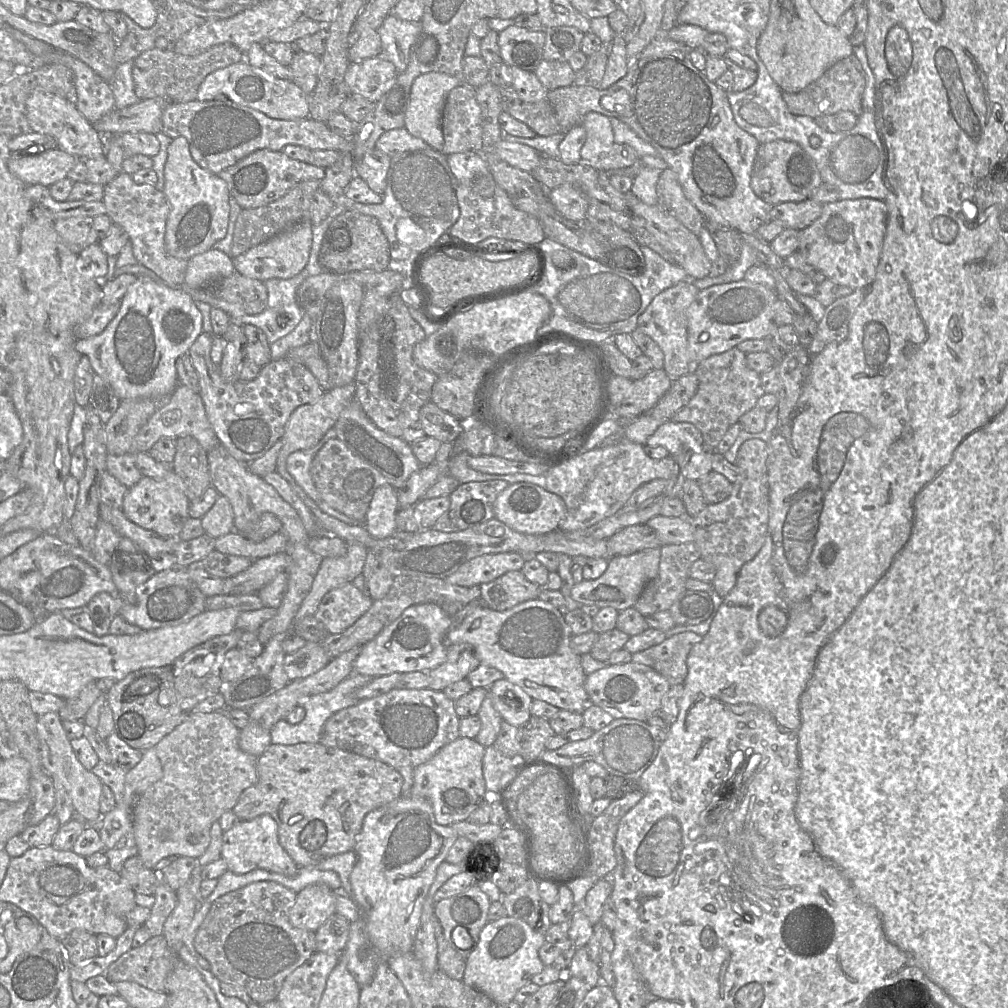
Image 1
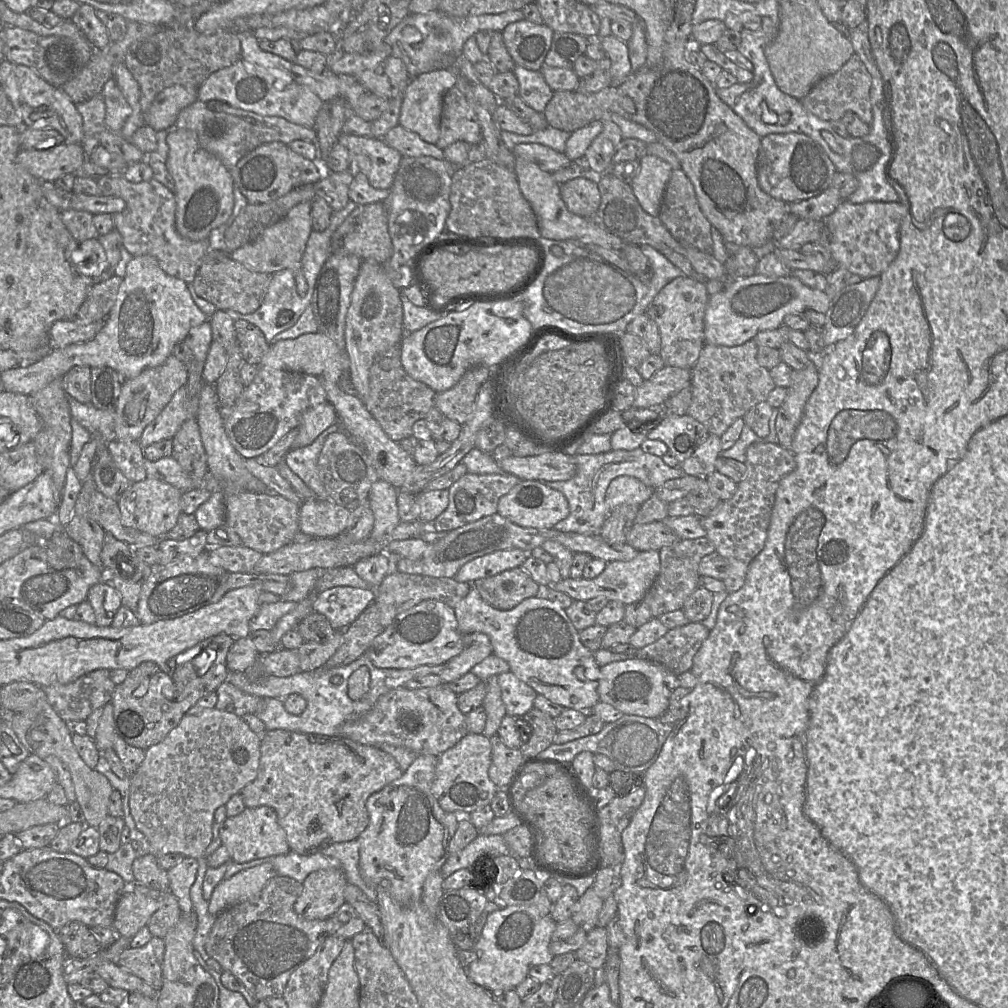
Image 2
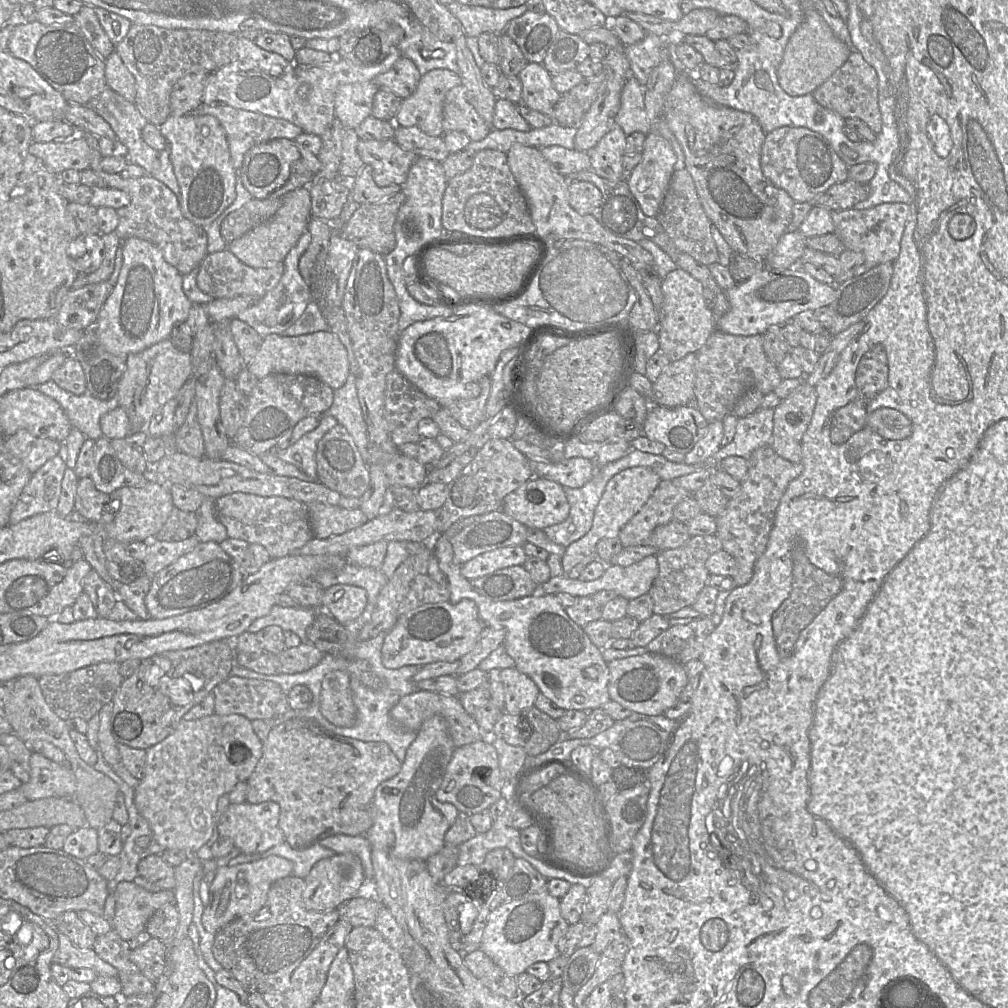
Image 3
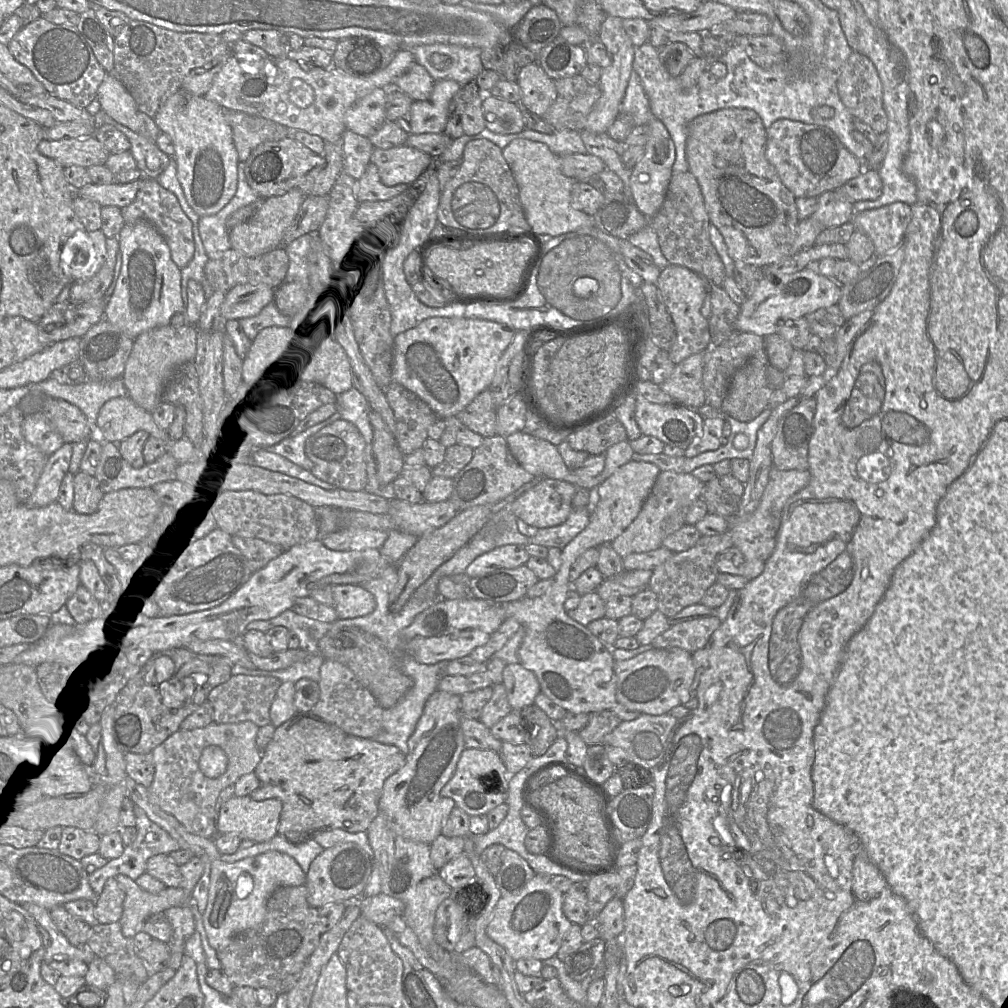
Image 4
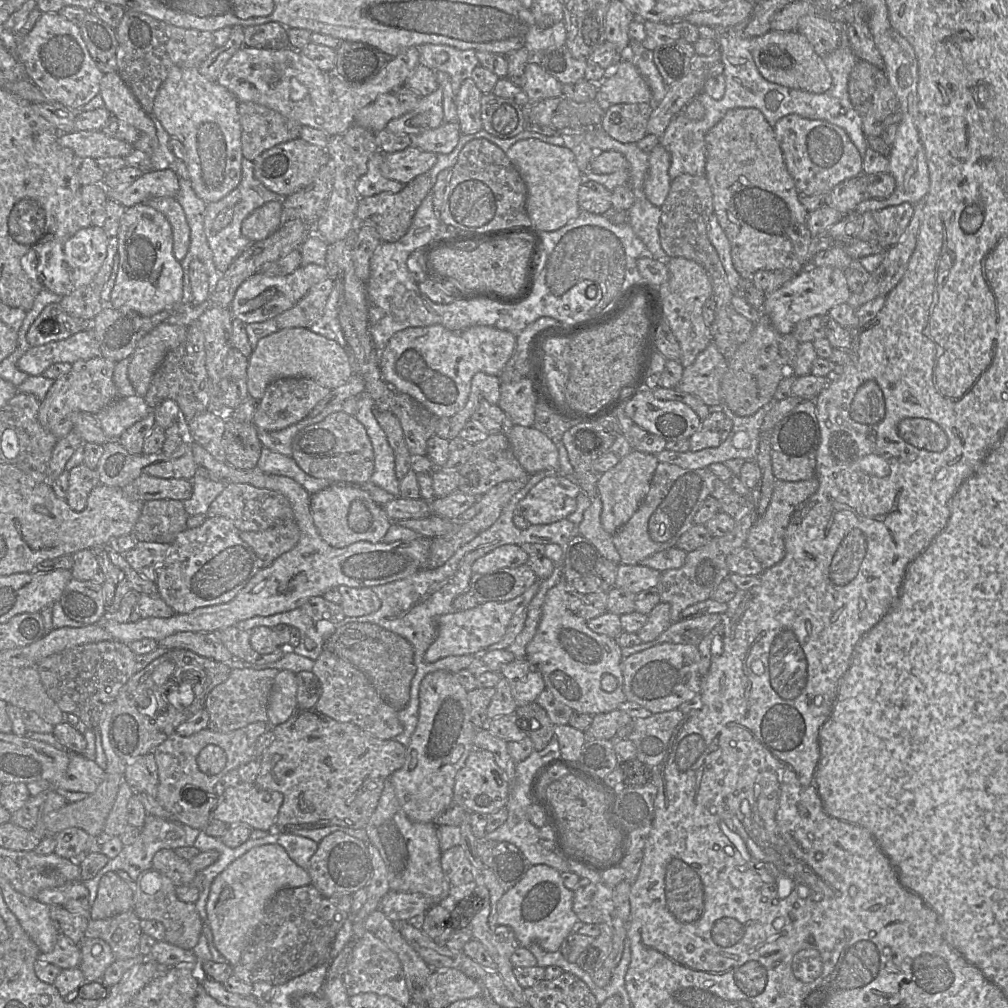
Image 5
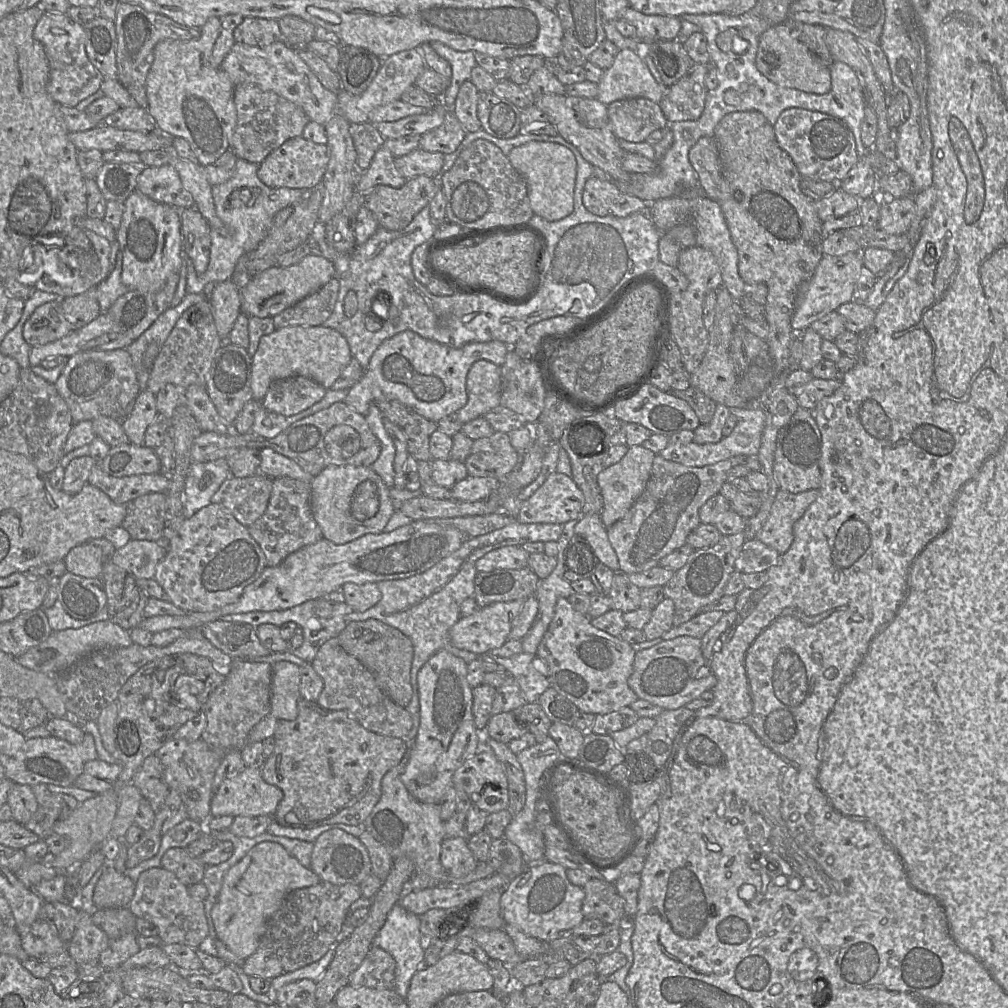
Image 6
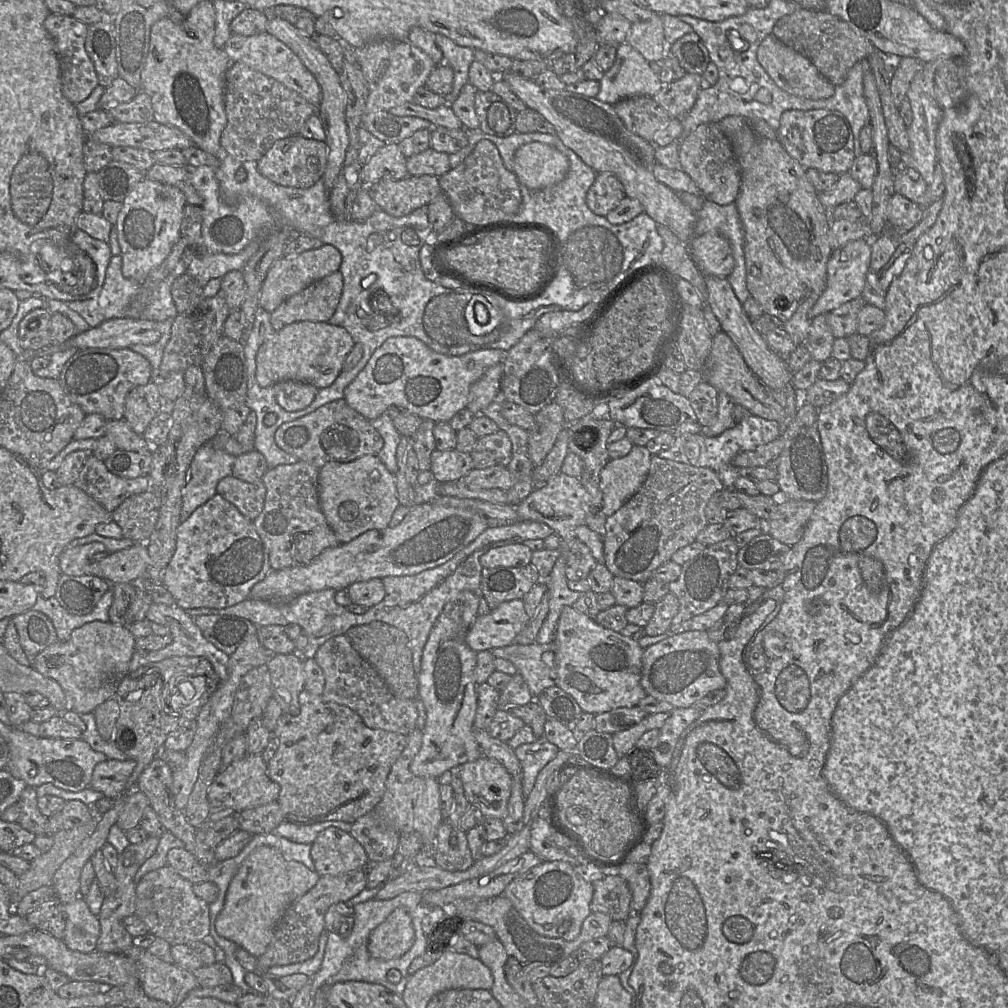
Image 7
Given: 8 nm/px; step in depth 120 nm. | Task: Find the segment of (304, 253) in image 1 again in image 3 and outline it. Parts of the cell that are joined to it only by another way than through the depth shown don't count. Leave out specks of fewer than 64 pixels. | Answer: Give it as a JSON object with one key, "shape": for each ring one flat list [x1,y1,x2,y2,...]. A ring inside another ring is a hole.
{"shape":[[300,187,281,197,281,206,265,222,228,243,228,250,239,260,254,268,263,268,284,261,287,253,307,230,311,218,311,198,308,187]]}

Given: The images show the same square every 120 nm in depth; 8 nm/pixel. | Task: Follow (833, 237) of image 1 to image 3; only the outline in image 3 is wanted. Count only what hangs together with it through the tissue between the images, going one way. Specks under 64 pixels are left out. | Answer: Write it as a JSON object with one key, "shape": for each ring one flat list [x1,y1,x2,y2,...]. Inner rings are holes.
{"shape":[[888,202,867,209,849,208,832,211,832,220,835,226,834,233,843,243,845,249,861,252,865,264,869,268,876,265,894,262,901,249,901,239,910,214,910,204]]}

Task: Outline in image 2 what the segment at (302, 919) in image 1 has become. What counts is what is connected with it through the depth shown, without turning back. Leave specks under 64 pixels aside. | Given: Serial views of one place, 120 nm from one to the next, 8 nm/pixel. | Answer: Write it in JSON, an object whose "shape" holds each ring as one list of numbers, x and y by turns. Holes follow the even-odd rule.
{"shape":[[342,868,310,873,294,904,295,912,307,920,329,919,345,902,344,890,347,884]]}

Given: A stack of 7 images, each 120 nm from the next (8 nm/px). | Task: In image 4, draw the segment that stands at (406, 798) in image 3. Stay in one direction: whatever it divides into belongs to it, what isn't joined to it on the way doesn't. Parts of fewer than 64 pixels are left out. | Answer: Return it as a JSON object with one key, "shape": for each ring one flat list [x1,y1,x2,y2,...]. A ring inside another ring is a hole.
{"shape":[[441,690,429,697,408,740,405,765,384,782,379,810,385,813,391,829,405,839,431,844,442,834,443,825,456,806,452,798,441,795,441,790,452,778,465,749,460,697]]}

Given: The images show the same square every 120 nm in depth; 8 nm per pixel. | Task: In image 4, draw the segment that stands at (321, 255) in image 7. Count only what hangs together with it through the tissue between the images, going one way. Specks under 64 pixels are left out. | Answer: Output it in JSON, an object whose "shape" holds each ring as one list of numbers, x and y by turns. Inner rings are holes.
{"shape":[[243,284,237,285,226,293,221,306,221,315,224,321,241,320,258,315,269,303,274,301,275,290,266,284]]}

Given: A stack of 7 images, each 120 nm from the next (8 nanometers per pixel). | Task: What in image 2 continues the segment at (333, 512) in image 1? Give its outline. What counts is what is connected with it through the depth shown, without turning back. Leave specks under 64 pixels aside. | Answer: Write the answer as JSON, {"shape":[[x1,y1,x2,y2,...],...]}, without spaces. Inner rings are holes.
{"shape":[[338,423,333,424,323,431,311,445,290,450,283,459,292,472,311,489,314,496,320,499,330,500,326,488,319,478,318,458,326,438,331,433,341,430]]}

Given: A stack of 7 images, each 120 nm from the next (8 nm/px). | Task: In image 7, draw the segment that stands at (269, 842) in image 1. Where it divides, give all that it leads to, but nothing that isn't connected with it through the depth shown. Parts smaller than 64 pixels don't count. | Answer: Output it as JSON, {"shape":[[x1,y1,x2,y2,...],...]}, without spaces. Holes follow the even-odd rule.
{"shape":[[249,754,223,767,215,777,208,791,208,800,212,810,230,808,235,812,276,801,280,793,280,786,268,776,267,762,262,754]]}

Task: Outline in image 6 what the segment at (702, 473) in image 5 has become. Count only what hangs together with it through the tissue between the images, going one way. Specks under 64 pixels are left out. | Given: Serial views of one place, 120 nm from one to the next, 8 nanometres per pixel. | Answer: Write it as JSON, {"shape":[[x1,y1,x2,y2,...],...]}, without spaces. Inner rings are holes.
{"shape":[[656,454,650,478,641,496,627,514,607,528,607,535,619,562,619,571,629,575,656,566,662,558,686,544,690,532,701,524,700,508,720,492,728,471,745,463,748,456,735,456,703,467,688,467]]}

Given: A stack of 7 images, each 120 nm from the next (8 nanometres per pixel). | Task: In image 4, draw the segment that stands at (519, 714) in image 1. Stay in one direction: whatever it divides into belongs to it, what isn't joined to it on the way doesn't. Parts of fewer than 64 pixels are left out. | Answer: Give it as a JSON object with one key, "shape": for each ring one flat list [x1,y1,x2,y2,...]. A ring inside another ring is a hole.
{"shape":[[520,663,507,664,502,672,507,699,513,711,534,704,535,697,541,692,535,674]]}

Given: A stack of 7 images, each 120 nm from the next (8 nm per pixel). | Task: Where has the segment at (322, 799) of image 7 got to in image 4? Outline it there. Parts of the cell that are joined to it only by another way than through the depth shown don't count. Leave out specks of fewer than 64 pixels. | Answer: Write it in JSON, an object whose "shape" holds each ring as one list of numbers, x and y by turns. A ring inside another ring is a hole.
{"shape":[[296,712,275,729,254,770,258,787,249,795,255,801,276,798,282,802,278,834,293,844,301,844,325,831,342,829,349,833,366,832,379,812,379,799,385,780,405,765,398,747,373,739,348,734,337,726,308,712]]}

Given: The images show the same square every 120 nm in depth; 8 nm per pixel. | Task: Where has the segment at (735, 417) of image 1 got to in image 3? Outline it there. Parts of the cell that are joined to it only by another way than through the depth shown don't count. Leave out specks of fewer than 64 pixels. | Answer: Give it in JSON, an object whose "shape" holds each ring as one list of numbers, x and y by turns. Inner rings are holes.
{"shape":[[716,329,696,353,695,407,709,423,723,421,731,414,739,398,749,388,755,387,766,395,783,380,778,368,767,358,760,334,739,336]]}

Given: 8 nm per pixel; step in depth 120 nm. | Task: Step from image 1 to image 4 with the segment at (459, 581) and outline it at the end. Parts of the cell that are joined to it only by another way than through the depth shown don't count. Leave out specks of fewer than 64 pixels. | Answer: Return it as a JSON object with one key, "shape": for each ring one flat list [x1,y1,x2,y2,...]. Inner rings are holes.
{"shape":[[508,544,478,556,465,570,467,578,473,578,499,568,513,569,525,565,530,556,519,545]]}

